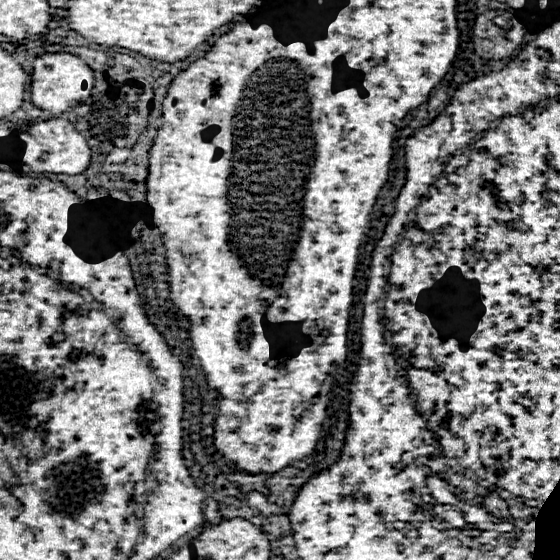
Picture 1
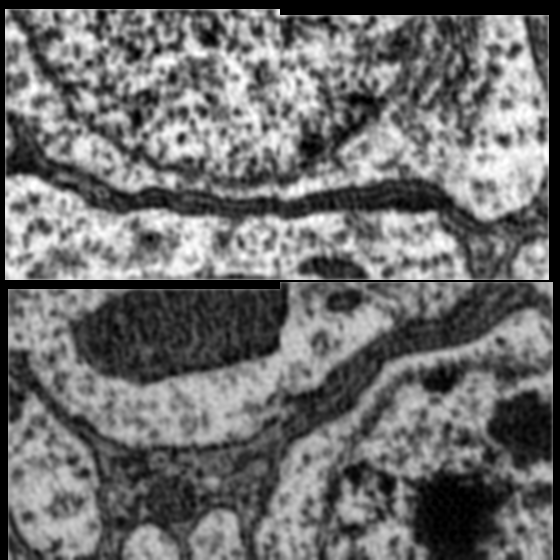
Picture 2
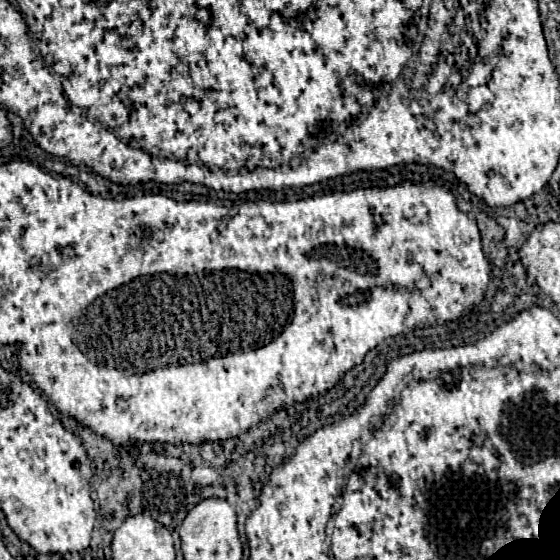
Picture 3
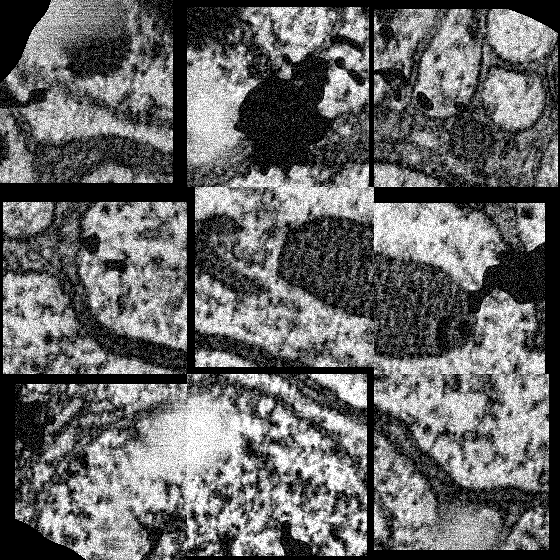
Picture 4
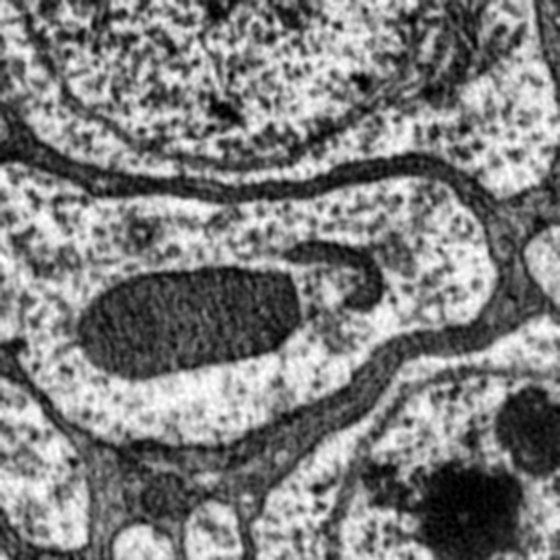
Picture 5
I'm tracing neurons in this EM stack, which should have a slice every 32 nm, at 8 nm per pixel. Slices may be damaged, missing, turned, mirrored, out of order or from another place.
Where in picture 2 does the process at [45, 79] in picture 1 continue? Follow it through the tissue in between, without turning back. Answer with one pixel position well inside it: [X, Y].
[150, 555]

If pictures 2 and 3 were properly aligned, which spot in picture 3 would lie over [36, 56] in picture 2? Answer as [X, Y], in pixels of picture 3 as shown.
[32, 48]

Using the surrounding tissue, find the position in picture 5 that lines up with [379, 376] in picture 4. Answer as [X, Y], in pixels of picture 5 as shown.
[136, 228]

